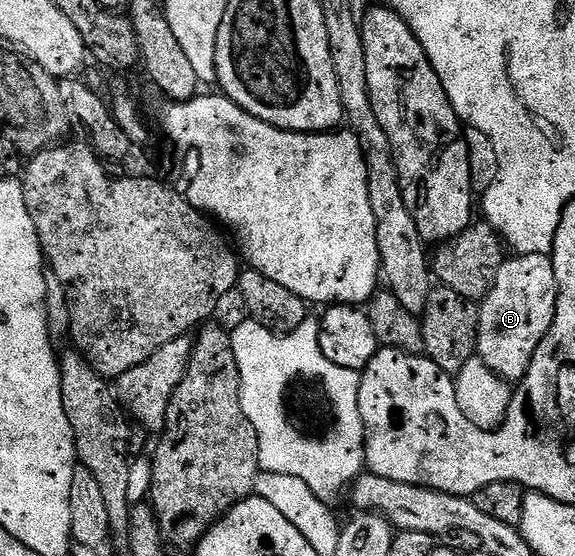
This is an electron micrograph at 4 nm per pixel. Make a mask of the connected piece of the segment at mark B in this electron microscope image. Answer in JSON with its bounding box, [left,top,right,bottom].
[476,253,557,383]

